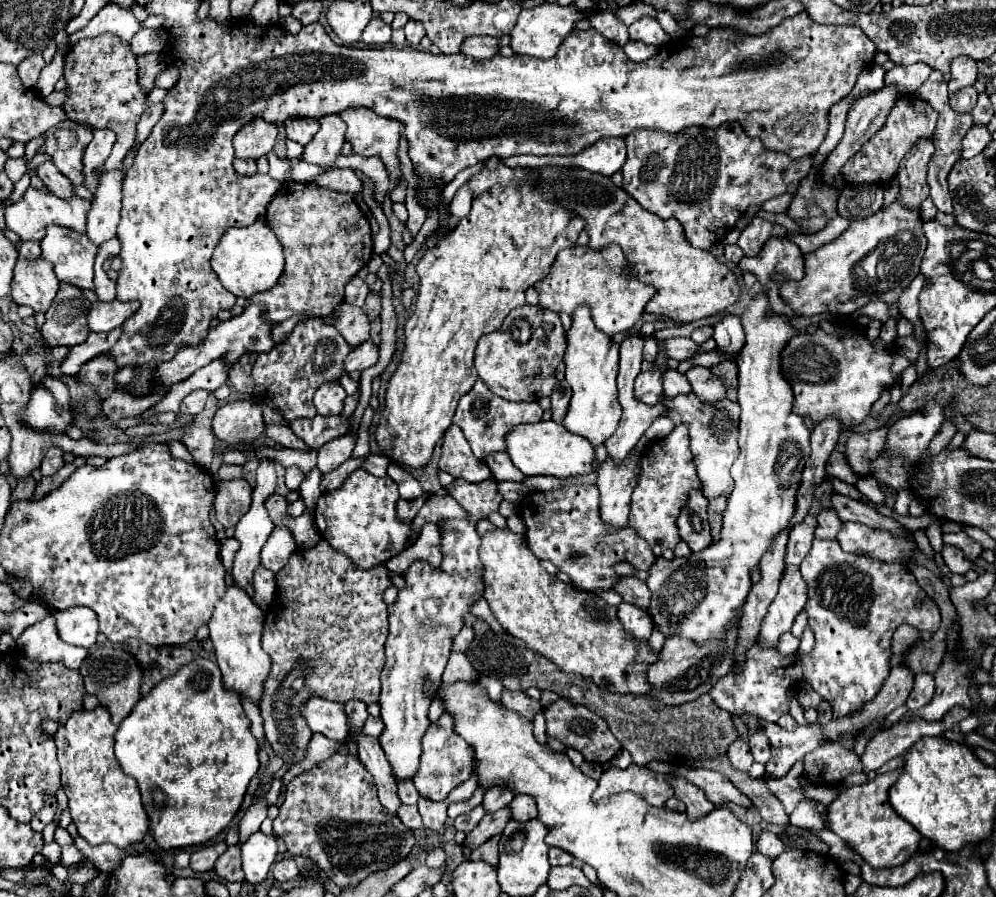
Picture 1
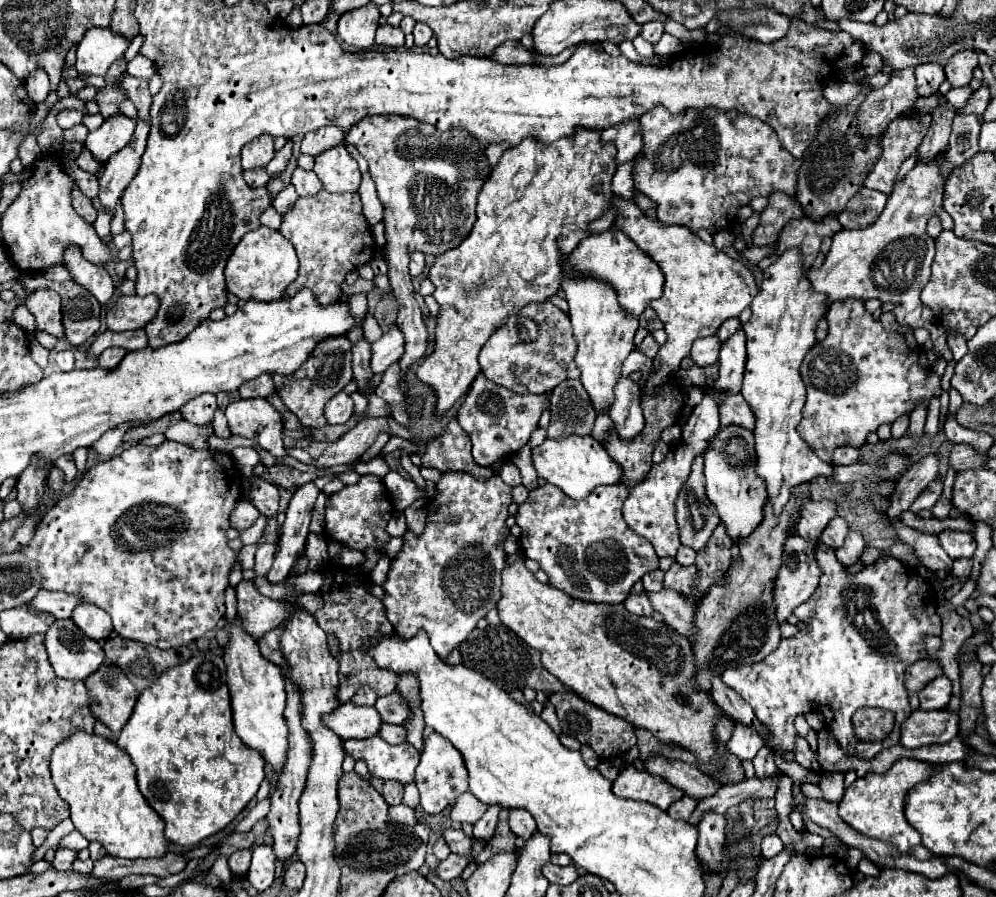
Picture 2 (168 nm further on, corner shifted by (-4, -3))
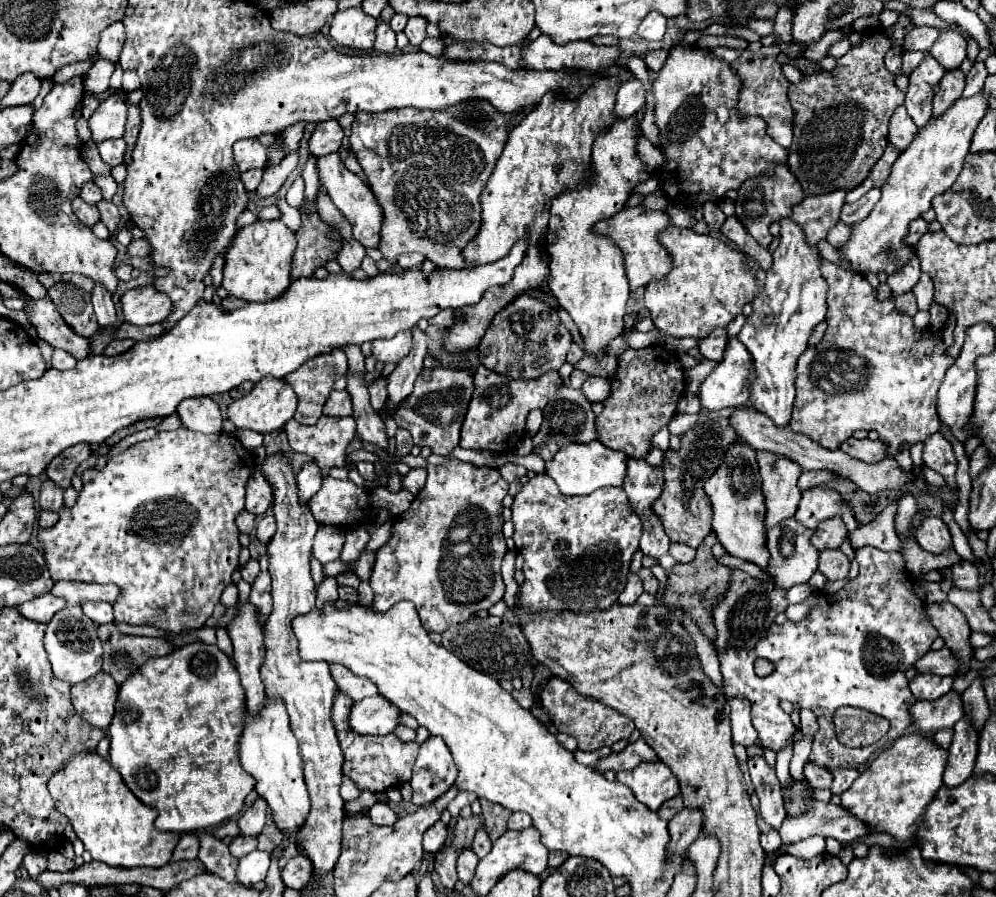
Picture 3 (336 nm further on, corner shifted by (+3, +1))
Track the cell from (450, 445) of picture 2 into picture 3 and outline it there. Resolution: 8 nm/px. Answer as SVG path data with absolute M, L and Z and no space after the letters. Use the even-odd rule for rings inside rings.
M449 368L423 370L415 380L413 394L407 396L407 400L403 400L395 412L397 426L409 430L417 446L429 446L433 454L447 456L453 452L453 448L459 446L459 432L473 390L475 384L473 374L469 370L449 370Z

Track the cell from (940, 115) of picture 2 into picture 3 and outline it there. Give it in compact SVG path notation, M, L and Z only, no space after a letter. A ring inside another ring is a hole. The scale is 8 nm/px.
M955 68L955 72L945 72L943 80L939 82L939 90L933 98L933 116L945 112L957 98L961 98L965 88L965 74Z

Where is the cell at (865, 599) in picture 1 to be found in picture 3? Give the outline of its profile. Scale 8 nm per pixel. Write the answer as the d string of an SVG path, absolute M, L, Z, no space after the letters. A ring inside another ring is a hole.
M867 546L857 550L857 562L859 576L839 592L823 596L803 622L773 624L753 650L727 648L719 652L723 694L751 702L753 726L763 746L775 752L785 748L793 734L793 724L779 702L795 702L817 714L819 730L809 762L827 770L859 768L877 752L877 748L845 748L839 744L833 728L833 712L841 706L855 706L887 718L891 722L887 746L905 734L913 724L909 710L915 704L905 672L931 650L937 638L937 630L927 620L923 600L913 592L913 582L899 552L883 552ZM757 658L771 660L775 672L759 678L753 670Z

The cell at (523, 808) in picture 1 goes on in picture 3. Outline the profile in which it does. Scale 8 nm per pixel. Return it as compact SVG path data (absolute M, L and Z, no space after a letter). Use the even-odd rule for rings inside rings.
M513 812L509 818L509 824L507 824L509 830L523 830L529 826L531 826L531 816L527 816L525 812Z

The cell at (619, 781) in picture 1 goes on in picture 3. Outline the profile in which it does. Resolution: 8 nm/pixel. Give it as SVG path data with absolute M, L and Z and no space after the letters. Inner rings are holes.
M661 760L639 764L629 772L617 772L617 780L627 784L635 798L651 810L659 810L665 800L679 796L679 782Z

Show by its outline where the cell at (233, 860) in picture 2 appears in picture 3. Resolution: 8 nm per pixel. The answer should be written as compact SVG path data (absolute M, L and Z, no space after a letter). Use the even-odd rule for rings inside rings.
M237 836L233 838L233 842L229 844L229 850L235 858L243 858L247 856L249 852L253 852L257 848L257 838L253 836Z

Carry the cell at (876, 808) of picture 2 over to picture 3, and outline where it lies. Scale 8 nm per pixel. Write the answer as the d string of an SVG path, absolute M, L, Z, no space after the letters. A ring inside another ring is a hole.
M919 732L897 738L891 748L883 750L853 786L841 794L843 808L865 820L875 832L889 832L897 840L909 840L923 822L927 804L943 786L941 778L947 764L947 752L949 750L937 746L933 738Z

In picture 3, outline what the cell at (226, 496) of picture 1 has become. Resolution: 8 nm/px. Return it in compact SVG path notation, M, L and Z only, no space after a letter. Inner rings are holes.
M241 512L235 522L243 534L251 534L251 530L255 528L255 516L251 516L251 512Z

